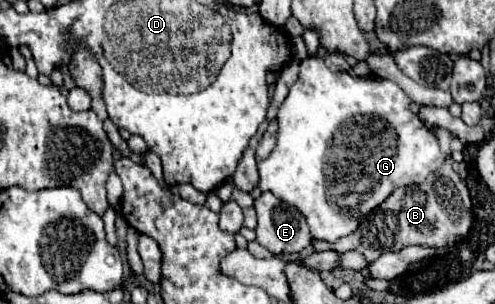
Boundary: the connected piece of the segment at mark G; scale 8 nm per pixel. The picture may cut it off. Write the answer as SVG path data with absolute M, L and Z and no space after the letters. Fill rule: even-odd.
M308 56L300 62L298 80L290 86L278 110L276 148L266 160L258 162L258 186L298 208L316 240L336 242L354 232L360 218L382 204L392 188L422 184L444 160L446 156L438 146L438 138L410 110L410 98L406 98L398 84L380 76L352 78L348 72L330 72L322 58Z

